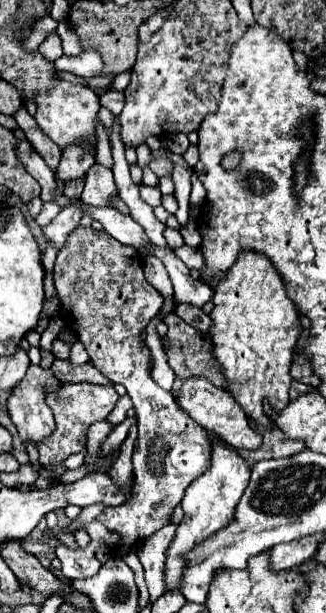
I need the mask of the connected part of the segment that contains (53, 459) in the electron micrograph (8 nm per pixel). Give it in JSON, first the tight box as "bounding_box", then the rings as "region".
{"bounding_box":[37,383,119,465],"region":[[[65,383],[59,393],[47,395],[47,403],[55,415],[57,429],[37,445],[37,449],[41,451],[41,465],[63,463],[71,453],[79,453],[83,449],[83,443],[87,441],[87,427],[93,421],[105,419],[113,411],[117,399],[119,395],[113,387],[99,387],[91,383]]]}

